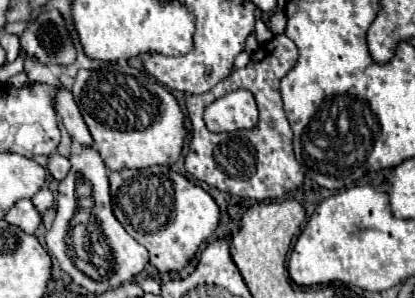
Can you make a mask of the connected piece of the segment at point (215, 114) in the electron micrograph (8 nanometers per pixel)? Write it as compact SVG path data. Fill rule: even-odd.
M235 90L215 100L205 110L205 124L211 132L243 130L257 124L255 98L247 90Z

